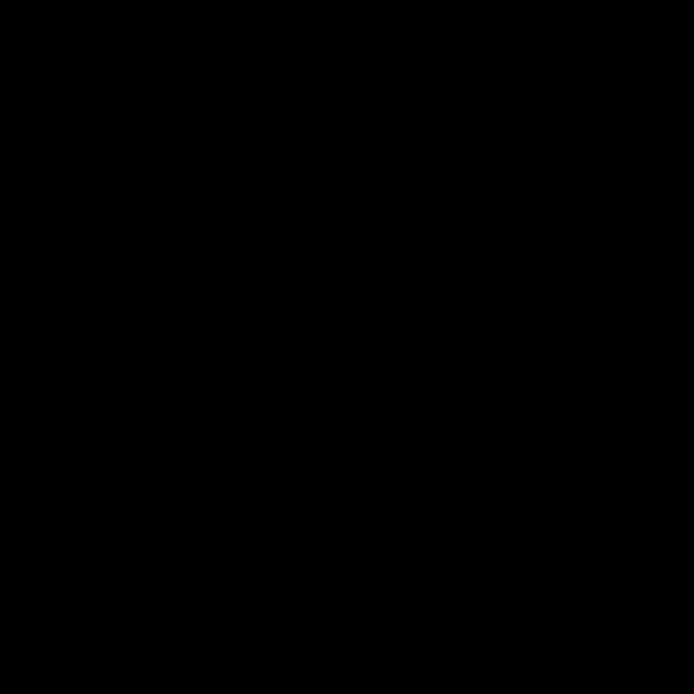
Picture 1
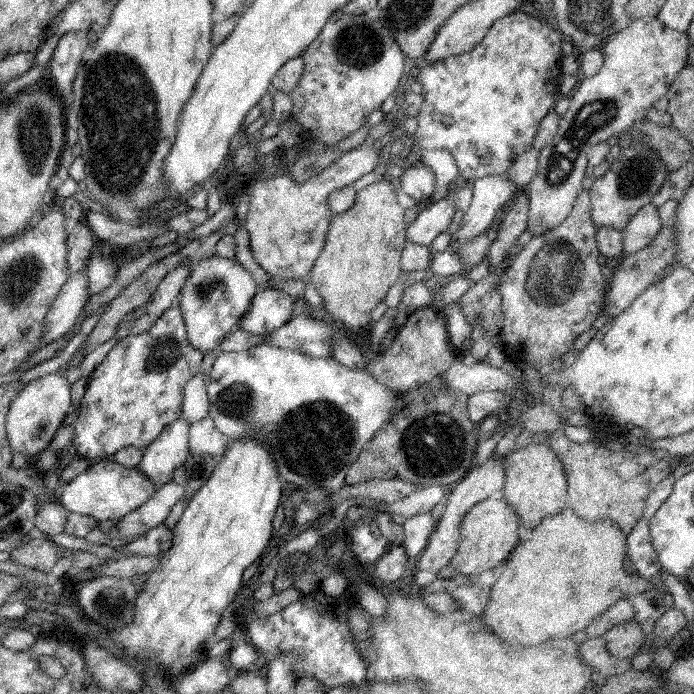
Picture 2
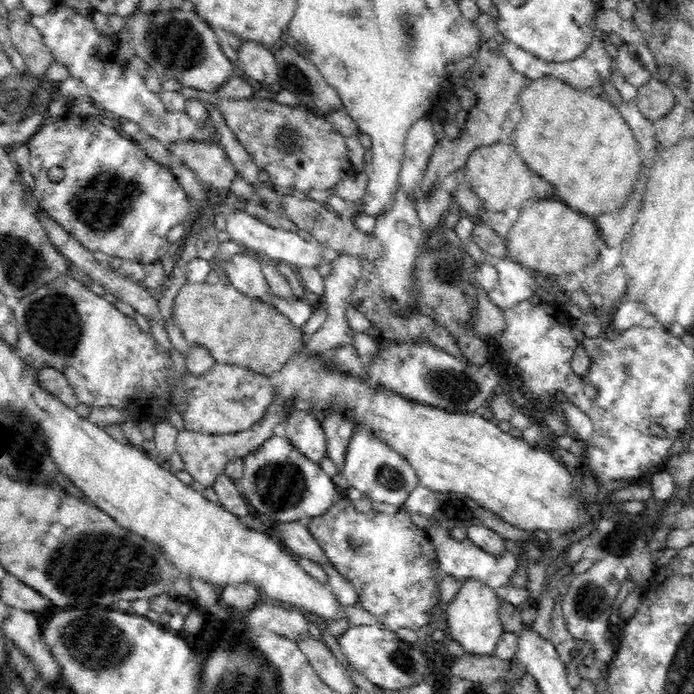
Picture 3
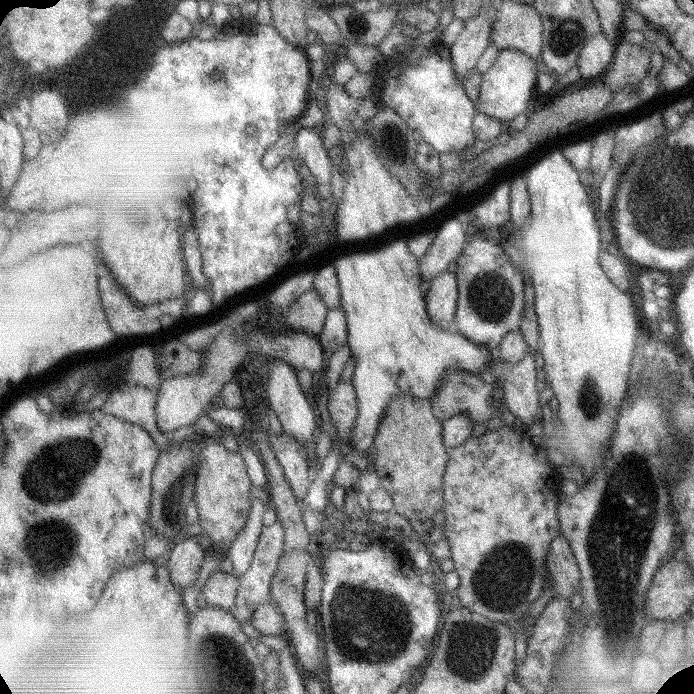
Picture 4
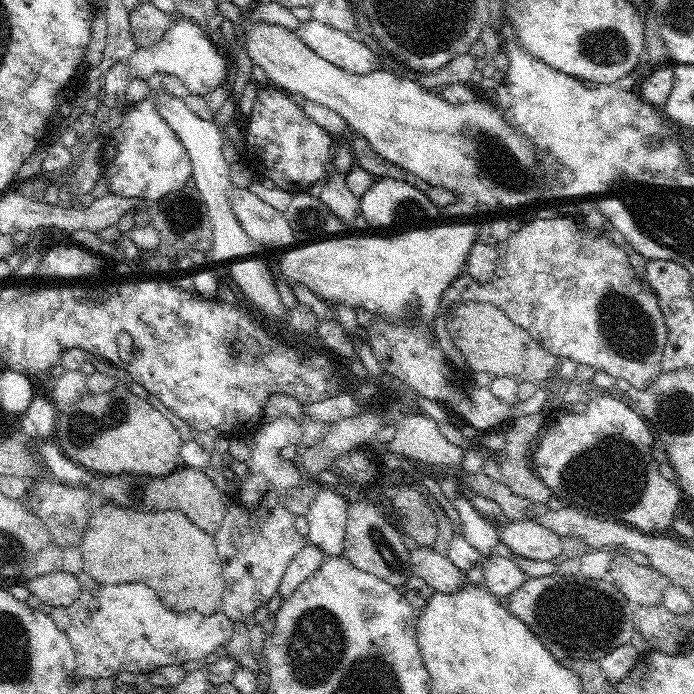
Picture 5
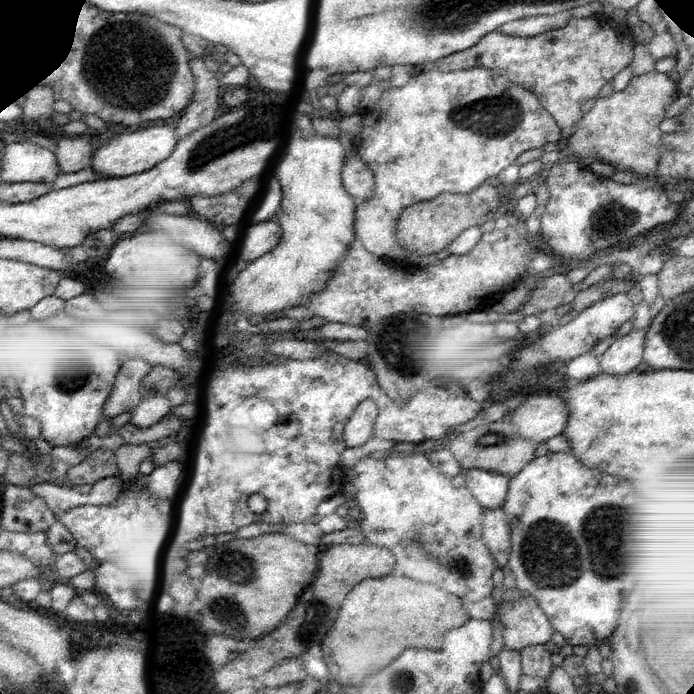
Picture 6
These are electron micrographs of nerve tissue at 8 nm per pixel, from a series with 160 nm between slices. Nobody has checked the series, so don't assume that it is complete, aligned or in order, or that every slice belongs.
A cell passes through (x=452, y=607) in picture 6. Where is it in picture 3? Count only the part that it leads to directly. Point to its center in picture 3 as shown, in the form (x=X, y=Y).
(x=580, y=142)

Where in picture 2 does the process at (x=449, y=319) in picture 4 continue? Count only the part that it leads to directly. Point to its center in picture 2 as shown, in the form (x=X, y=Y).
(x=270, y=309)

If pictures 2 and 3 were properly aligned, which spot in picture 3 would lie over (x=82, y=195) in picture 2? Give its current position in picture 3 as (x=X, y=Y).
(x=179, y=602)

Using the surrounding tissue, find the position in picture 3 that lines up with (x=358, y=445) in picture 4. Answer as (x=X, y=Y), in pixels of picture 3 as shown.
(x=254, y=293)

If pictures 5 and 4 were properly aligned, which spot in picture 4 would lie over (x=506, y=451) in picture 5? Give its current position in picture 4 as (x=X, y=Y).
(x=337, y=532)

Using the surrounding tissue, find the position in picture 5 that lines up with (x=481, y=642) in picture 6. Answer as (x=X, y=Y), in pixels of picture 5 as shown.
(x=205, y=637)

